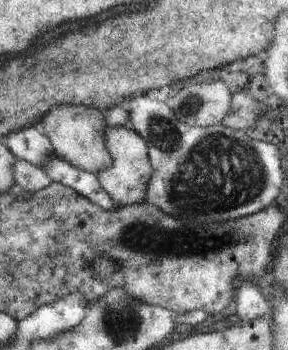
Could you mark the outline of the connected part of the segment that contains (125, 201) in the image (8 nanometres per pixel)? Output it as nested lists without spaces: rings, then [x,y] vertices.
[[[109,127],[106,130],[106,145],[113,157],[114,163],[110,169],[97,174],[101,184],[114,198],[117,207],[128,207],[146,202],[148,184],[154,173],[150,159],[149,144],[136,130],[127,127]]]

